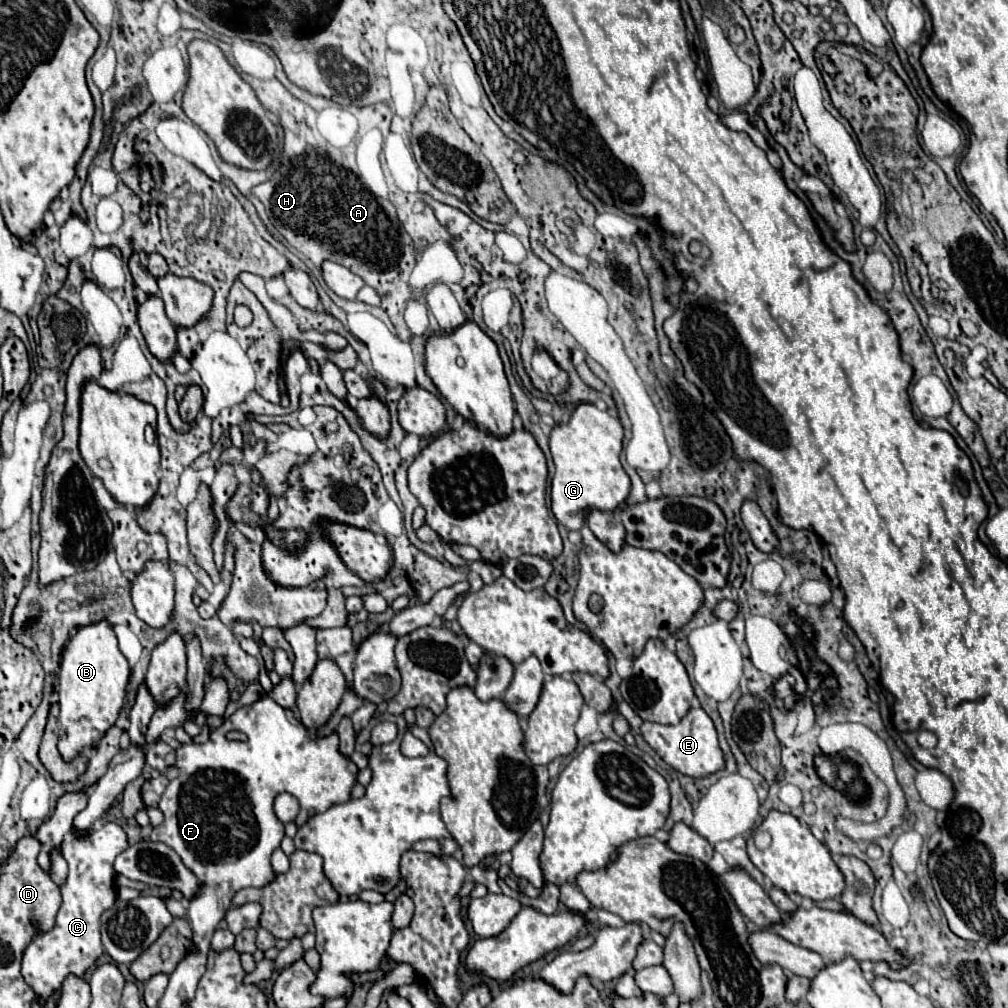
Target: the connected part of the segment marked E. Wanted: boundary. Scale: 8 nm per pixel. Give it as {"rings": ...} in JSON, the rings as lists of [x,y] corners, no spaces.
{"rings":[[[692,708],[680,724],[676,726],[662,726],[656,722],[644,722],[640,728],[644,740],[652,746],[652,750],[676,772],[682,772],[692,778],[704,778],[724,768],[724,752],[718,746],[716,728],[710,716],[702,708]]]}

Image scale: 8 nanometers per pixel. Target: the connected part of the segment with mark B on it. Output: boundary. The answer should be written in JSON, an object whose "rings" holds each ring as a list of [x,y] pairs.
{"rings":[[[102,620],[92,626],[78,628],[70,638],[62,664],[60,664],[60,740],[58,750],[64,760],[74,760],[84,748],[94,746],[108,728],[114,726],[126,698],[130,668],[122,652],[118,650],[118,640],[112,626]]]}

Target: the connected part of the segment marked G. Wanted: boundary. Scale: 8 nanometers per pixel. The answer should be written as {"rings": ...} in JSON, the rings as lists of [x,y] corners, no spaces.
{"rings":[[[580,404],[566,426],[554,426],[550,432],[550,452],[556,466],[552,478],[552,512],[556,520],[568,530],[580,530],[586,524],[586,518],[592,510],[614,512],[630,494],[630,478],[622,470],[620,452],[622,452],[624,428],[618,418],[610,416],[604,410],[598,410],[594,404]]]}

